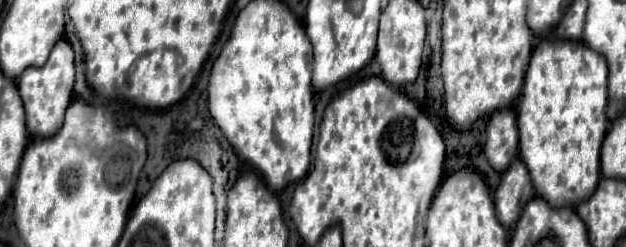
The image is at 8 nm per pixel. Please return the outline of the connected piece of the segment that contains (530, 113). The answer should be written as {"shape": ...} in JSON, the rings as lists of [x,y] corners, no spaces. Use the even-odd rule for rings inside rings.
{"shape":[[[541,40],[533,50],[519,98],[519,152],[533,178],[533,188],[549,206],[577,206],[593,194],[601,178],[599,152],[607,134],[607,64],[603,56],[587,50],[583,42]]]}

